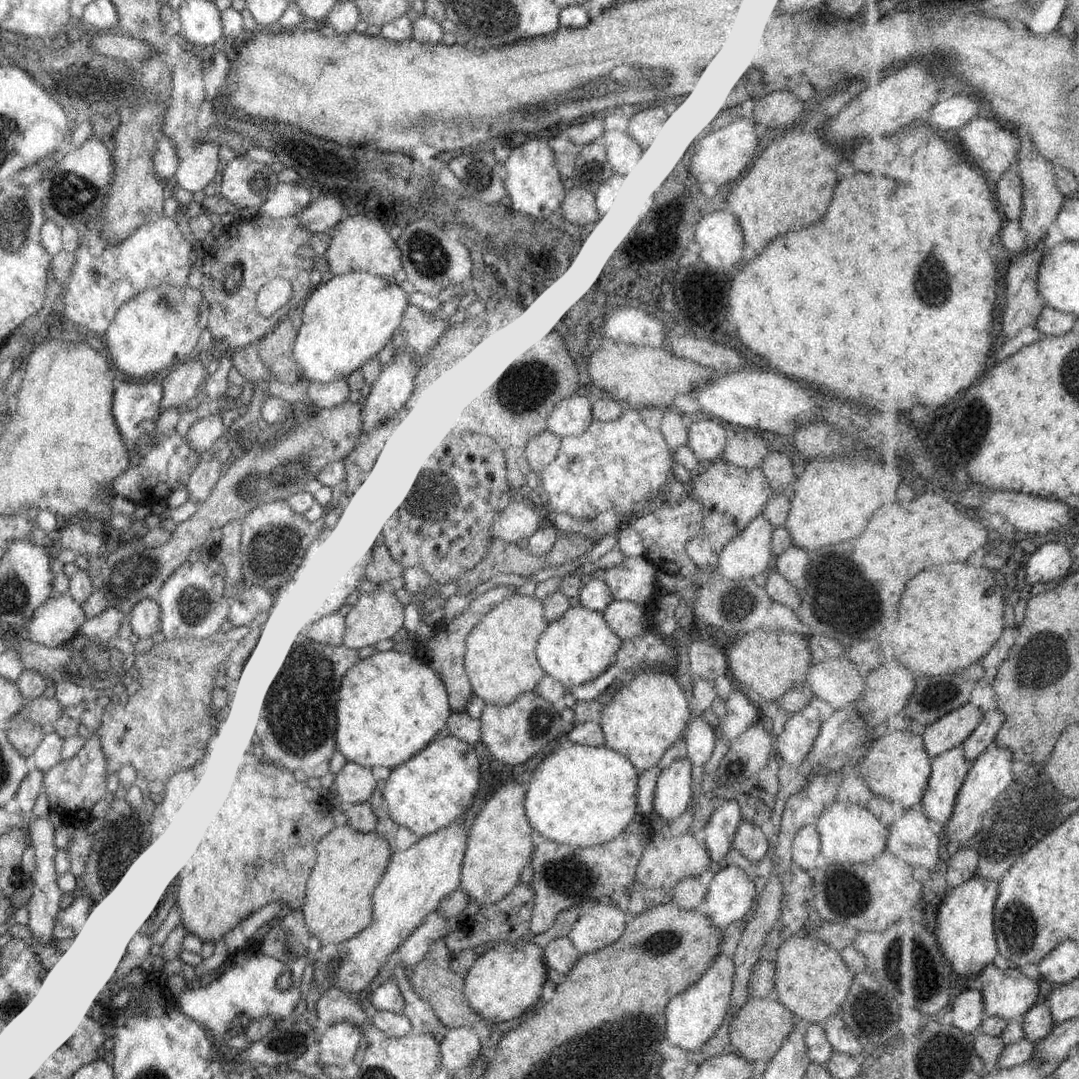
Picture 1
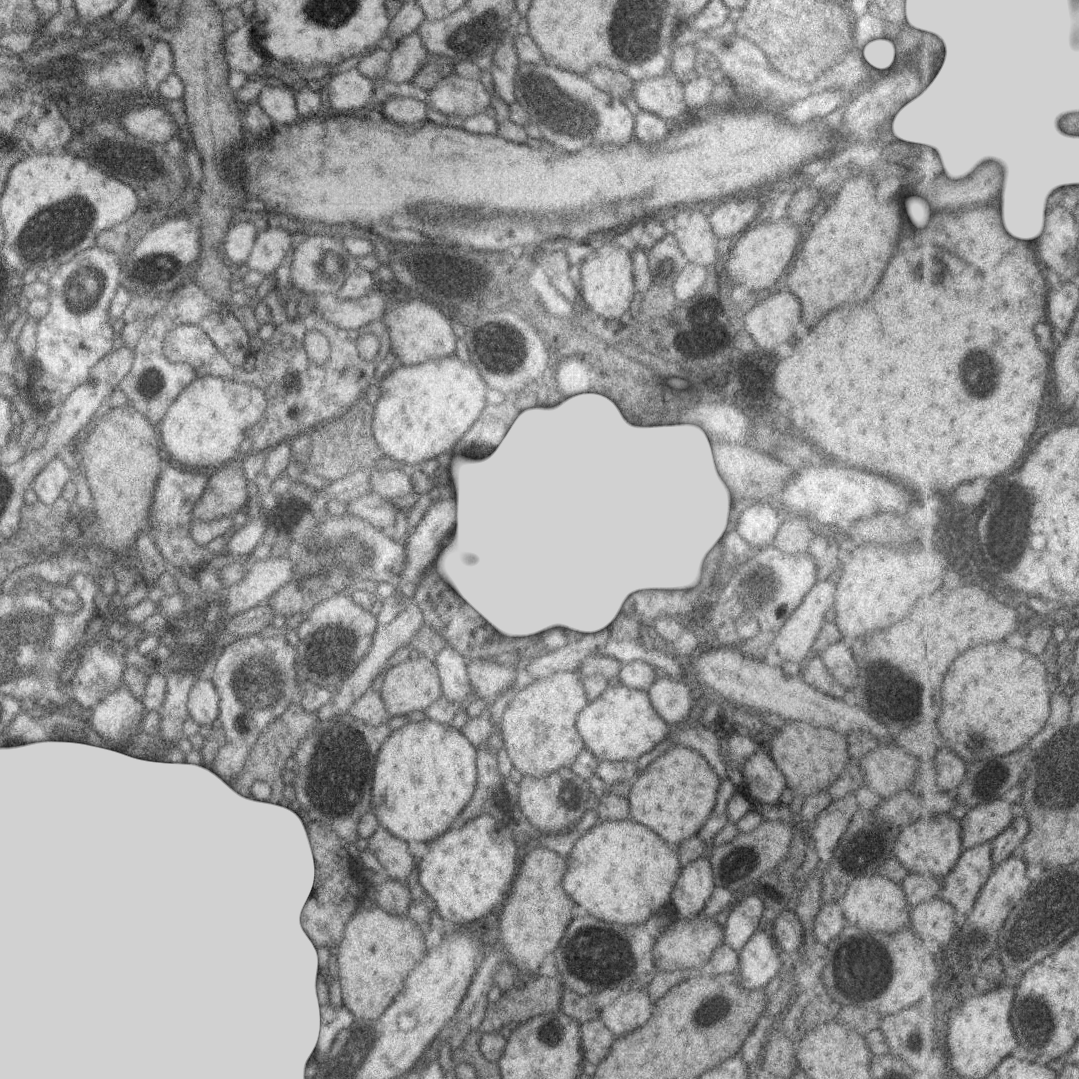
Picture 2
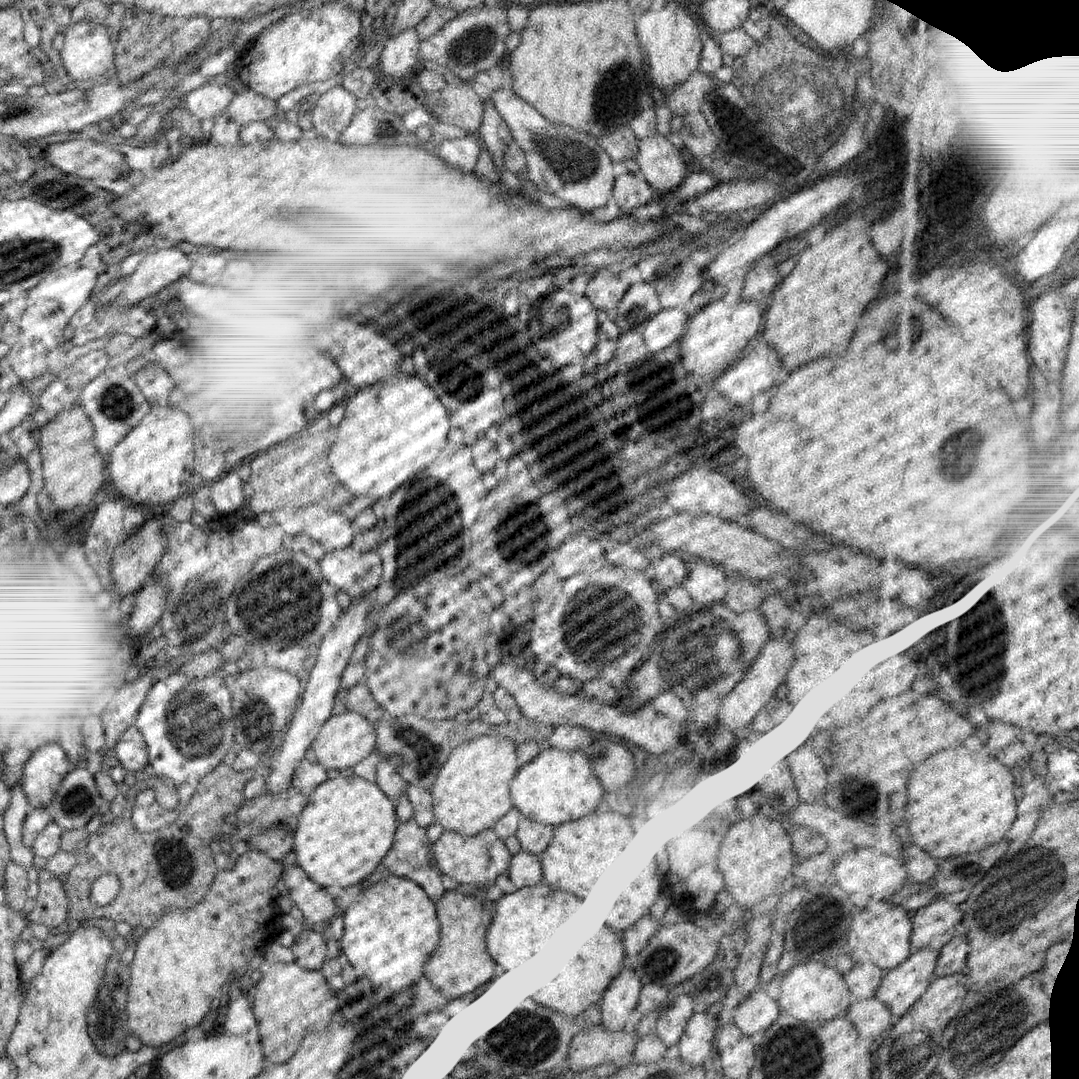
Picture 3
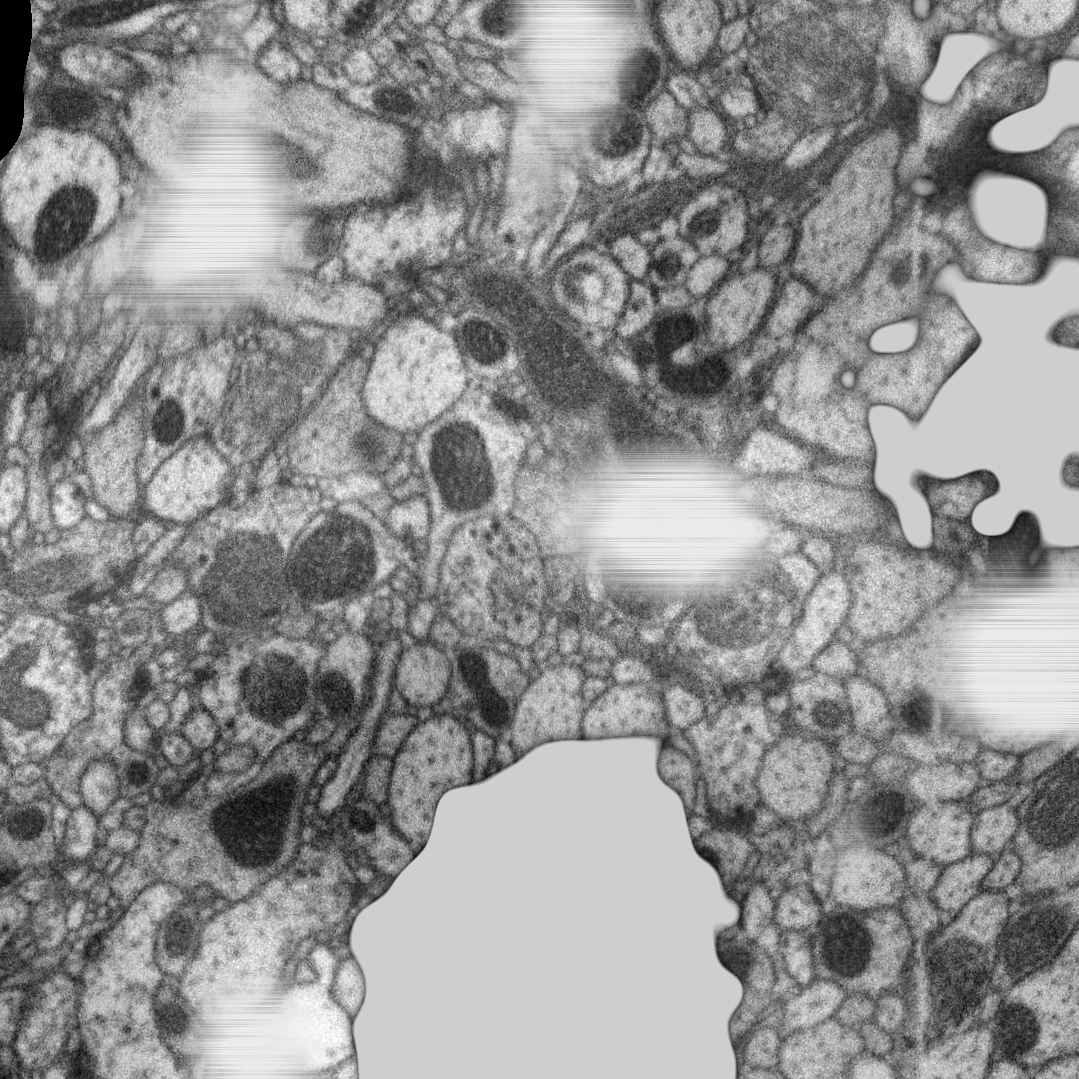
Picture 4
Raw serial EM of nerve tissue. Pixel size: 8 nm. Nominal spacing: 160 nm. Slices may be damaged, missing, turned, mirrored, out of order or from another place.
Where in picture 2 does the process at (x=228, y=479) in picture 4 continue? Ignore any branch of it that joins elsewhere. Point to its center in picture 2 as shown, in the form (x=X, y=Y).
(x=204, y=427)

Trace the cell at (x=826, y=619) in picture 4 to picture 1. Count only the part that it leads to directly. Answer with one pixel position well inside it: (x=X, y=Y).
(x=747, y=556)

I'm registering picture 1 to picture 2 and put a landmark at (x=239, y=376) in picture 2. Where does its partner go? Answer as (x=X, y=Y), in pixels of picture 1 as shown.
(x=174, y=294)

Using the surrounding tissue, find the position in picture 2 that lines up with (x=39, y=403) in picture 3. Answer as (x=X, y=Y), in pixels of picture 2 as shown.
(x=80, y=393)

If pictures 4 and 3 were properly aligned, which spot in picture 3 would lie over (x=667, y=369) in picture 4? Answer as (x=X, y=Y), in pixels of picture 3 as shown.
(x=632, y=414)

